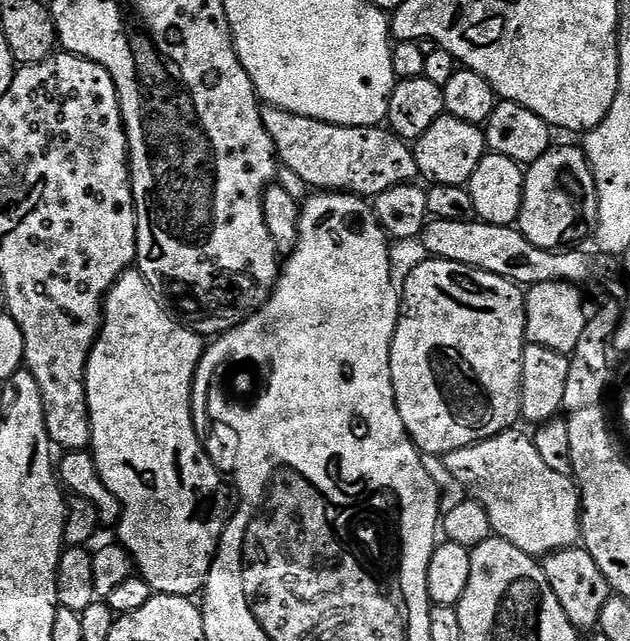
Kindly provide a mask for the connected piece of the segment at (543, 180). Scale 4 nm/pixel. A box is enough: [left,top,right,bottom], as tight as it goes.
[518,146,597,250]

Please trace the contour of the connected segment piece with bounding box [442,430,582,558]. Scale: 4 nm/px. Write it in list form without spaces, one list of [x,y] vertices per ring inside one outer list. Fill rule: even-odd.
[[[509,430],[507,432],[499,432],[497,436],[491,436],[490,439],[482,441],[481,444],[471,444],[457,452],[447,453],[443,457],[442,463],[452,471],[452,476],[460,484],[468,487],[467,495],[471,499],[477,500],[480,505],[488,509],[490,514],[490,522],[492,523],[492,531],[500,539],[510,542],[514,546],[518,546],[518,550],[522,550],[527,556],[543,558],[549,556],[552,552],[557,552],[563,548],[574,548],[581,543],[581,491],[575,479],[572,476],[563,476],[558,474],[558,470],[550,470],[550,466],[546,466],[546,462],[542,458],[542,454],[538,454],[536,449],[536,441],[531,435],[523,436],[517,430]]]

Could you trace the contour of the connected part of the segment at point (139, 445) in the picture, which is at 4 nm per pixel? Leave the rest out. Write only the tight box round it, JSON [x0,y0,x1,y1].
[85,270,230,598]

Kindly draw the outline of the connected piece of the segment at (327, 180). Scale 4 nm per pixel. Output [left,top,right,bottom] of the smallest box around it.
[264,107,420,198]

